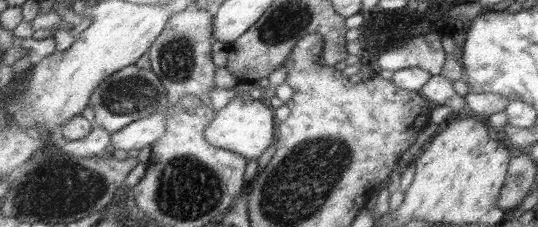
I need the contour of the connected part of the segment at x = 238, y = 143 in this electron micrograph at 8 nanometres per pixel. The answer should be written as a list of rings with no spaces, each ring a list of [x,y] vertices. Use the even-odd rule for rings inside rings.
[[[238,91],[223,108],[215,112],[210,123],[204,128],[204,138],[208,144],[242,155],[247,161],[258,160],[272,143],[273,118],[272,110],[258,99],[252,99],[249,91]]]

